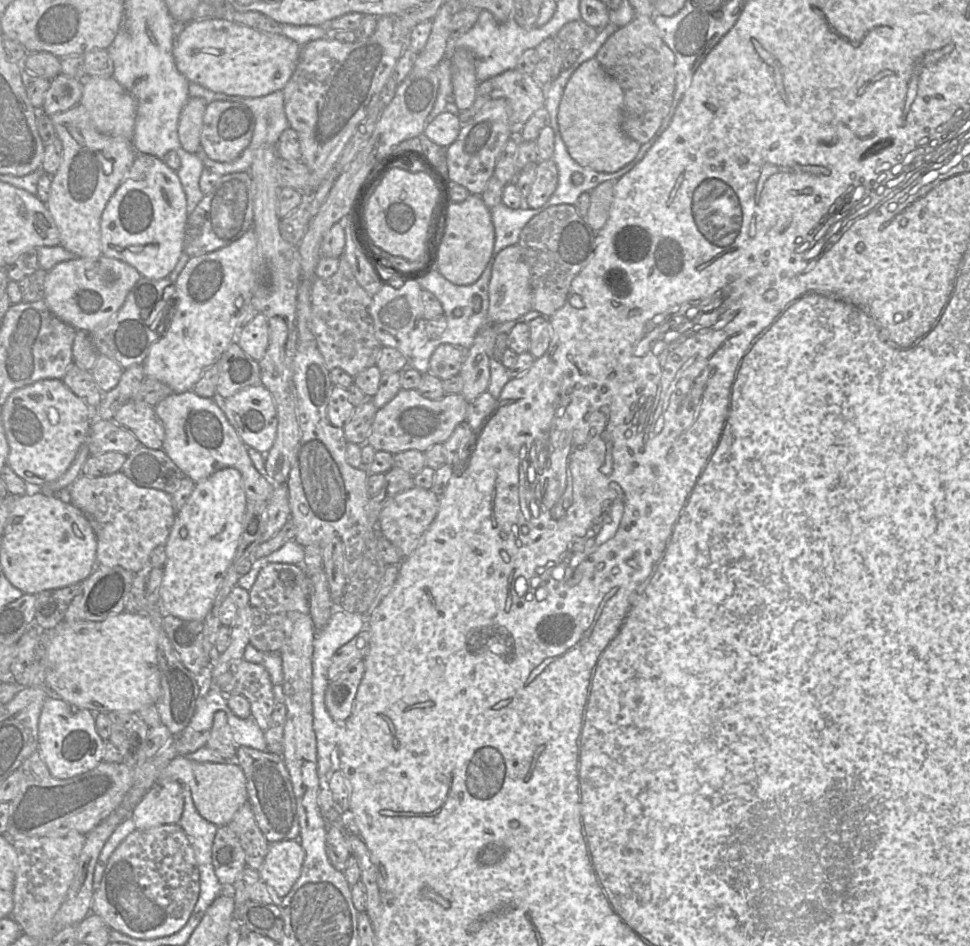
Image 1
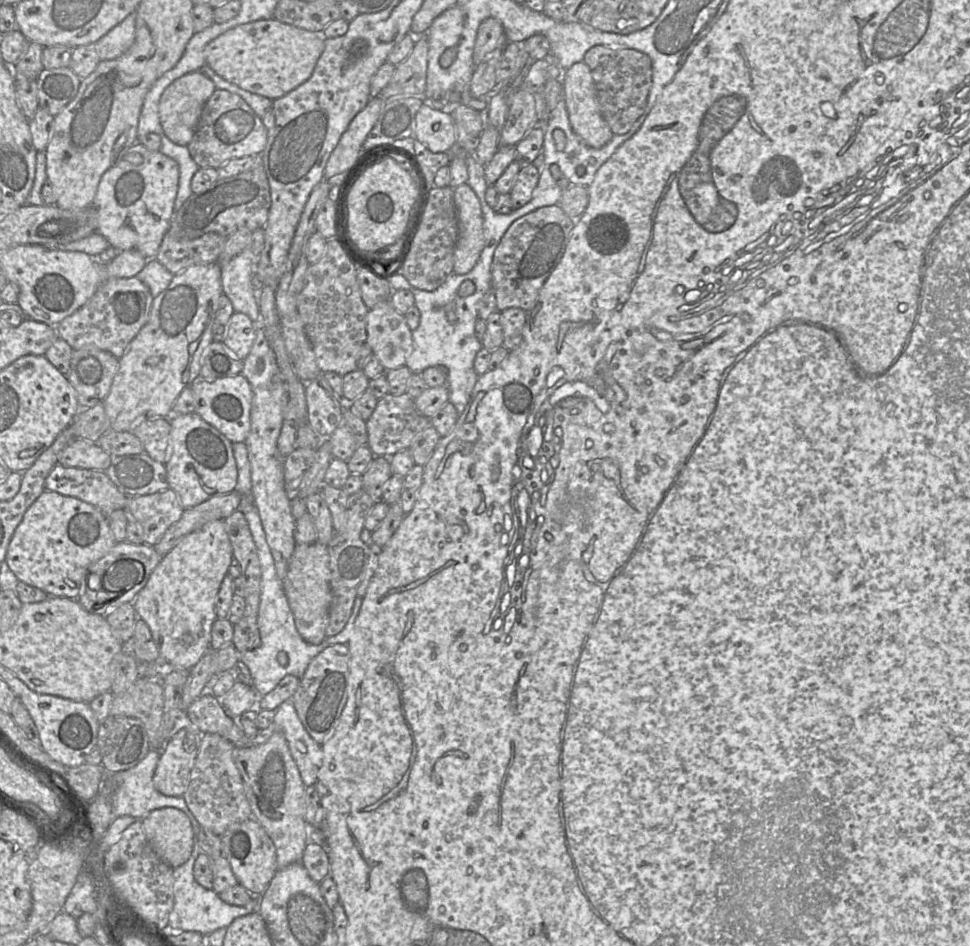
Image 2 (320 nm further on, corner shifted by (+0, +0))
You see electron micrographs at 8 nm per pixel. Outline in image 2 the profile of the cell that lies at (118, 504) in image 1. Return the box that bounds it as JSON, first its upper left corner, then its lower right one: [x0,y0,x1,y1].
[45,463,129,516]

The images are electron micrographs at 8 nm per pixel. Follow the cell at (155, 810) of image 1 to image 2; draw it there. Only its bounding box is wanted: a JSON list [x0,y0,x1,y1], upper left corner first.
[153,725,202,797]

